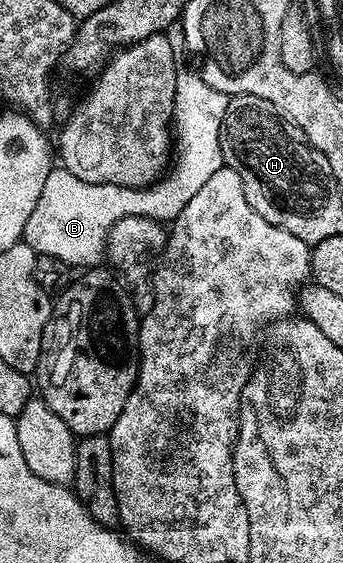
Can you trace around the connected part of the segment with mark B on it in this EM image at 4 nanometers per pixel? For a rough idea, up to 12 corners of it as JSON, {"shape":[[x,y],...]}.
{"shape":[[177,73],[173,162],[149,187],[52,166],[22,242],[86,268],[126,215],[174,221],[224,167],[229,96]]}

